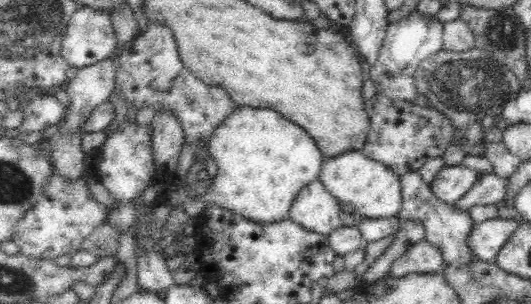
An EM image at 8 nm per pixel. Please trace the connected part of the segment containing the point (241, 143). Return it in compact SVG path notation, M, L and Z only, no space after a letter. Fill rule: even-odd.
M237 106L213 135L208 152L217 164L217 172L206 193L183 206L192 219L200 215L206 204L213 204L251 221L284 220L298 193L320 174L324 157L317 143L304 128L274 109Z

